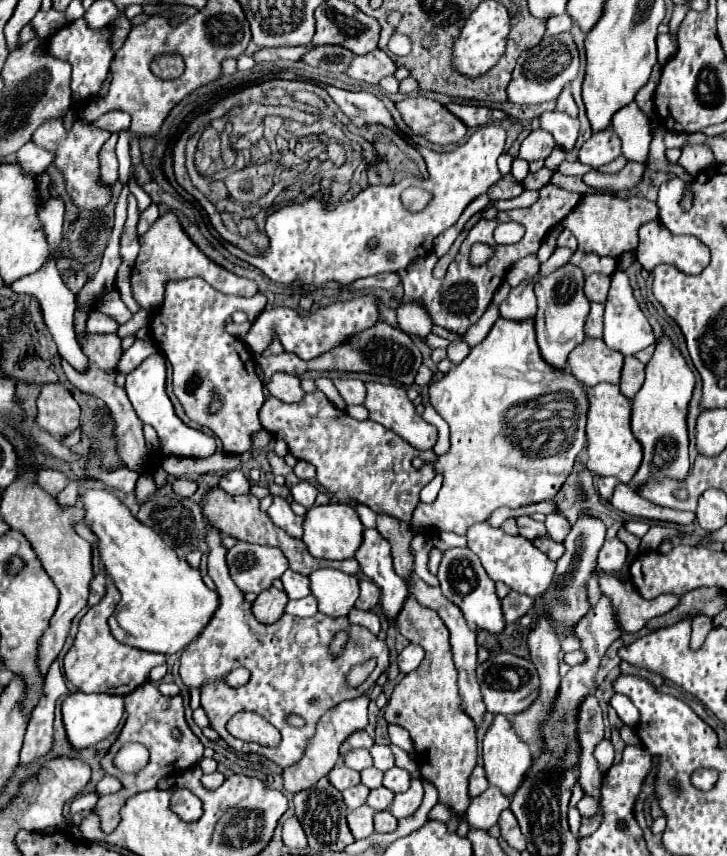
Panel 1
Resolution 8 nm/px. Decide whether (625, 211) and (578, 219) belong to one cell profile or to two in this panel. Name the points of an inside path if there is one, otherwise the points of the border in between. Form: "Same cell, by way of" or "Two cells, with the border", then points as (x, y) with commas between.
Same cell, by way of (583, 228)

